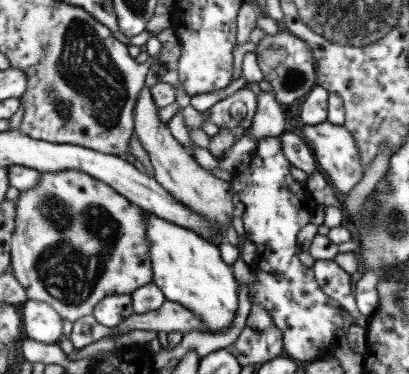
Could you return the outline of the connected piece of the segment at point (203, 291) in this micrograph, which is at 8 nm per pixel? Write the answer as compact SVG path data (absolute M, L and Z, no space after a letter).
M142 210L142 214L147 215L145 236L149 245L152 283L160 289L166 300L190 310L209 334L227 329L236 314L238 283L230 266L220 259L217 246L195 232L189 232L153 213Z

